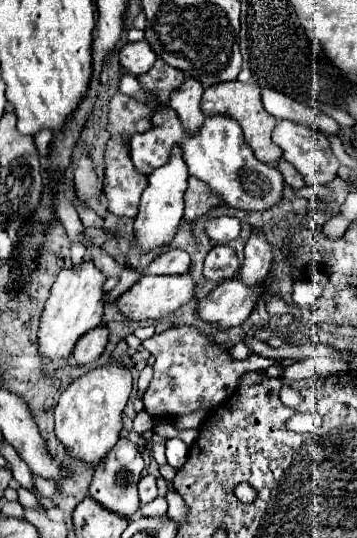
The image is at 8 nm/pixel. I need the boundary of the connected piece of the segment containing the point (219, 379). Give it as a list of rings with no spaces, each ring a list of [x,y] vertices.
[[[171,327],[159,335],[145,339],[143,349],[149,351],[155,359],[153,379],[143,399],[145,411],[151,417],[179,417],[199,407],[211,409],[213,405],[221,405],[231,397],[231,391],[239,387],[239,377],[251,371],[265,371],[267,367],[279,363],[279,359],[259,355],[235,361],[229,357],[227,349],[213,345],[209,339],[199,335],[195,327]]]

